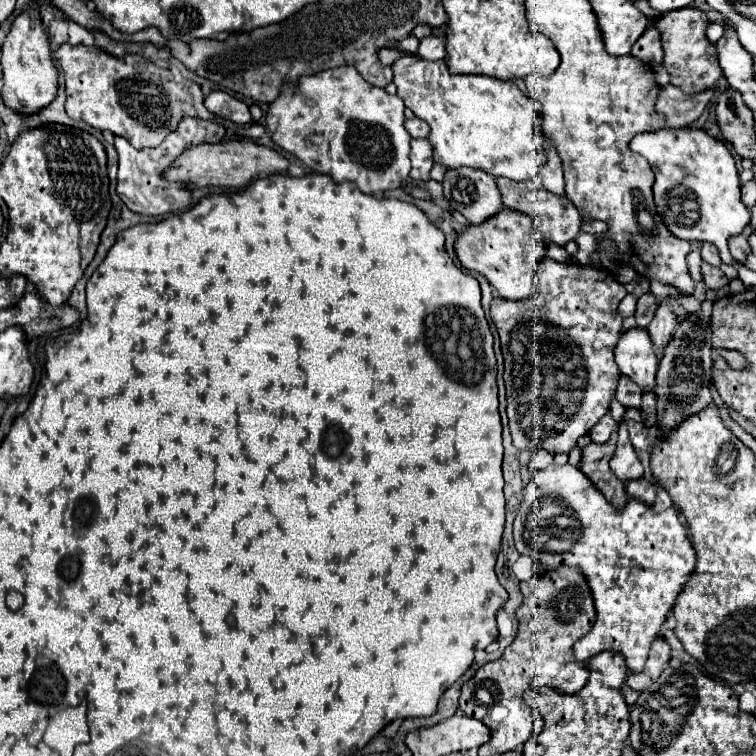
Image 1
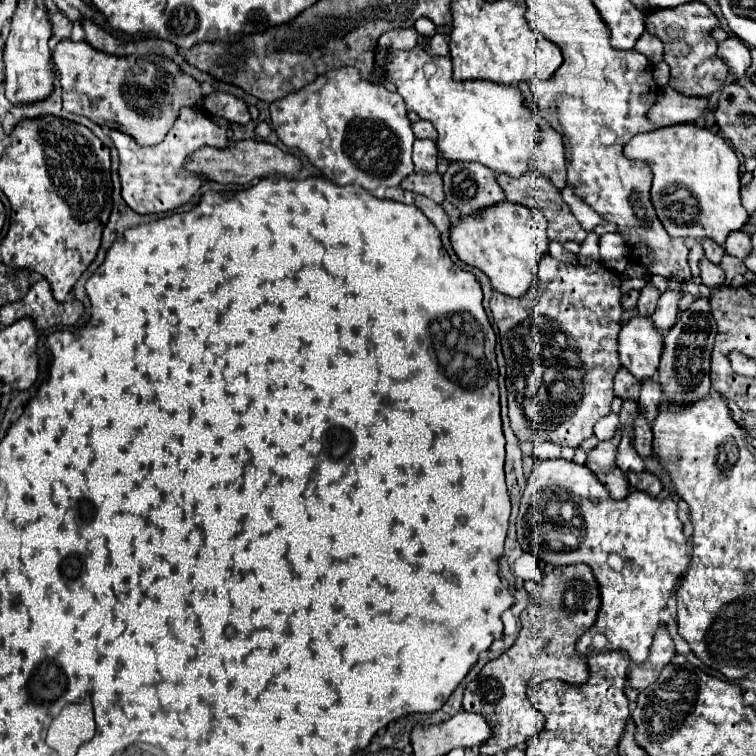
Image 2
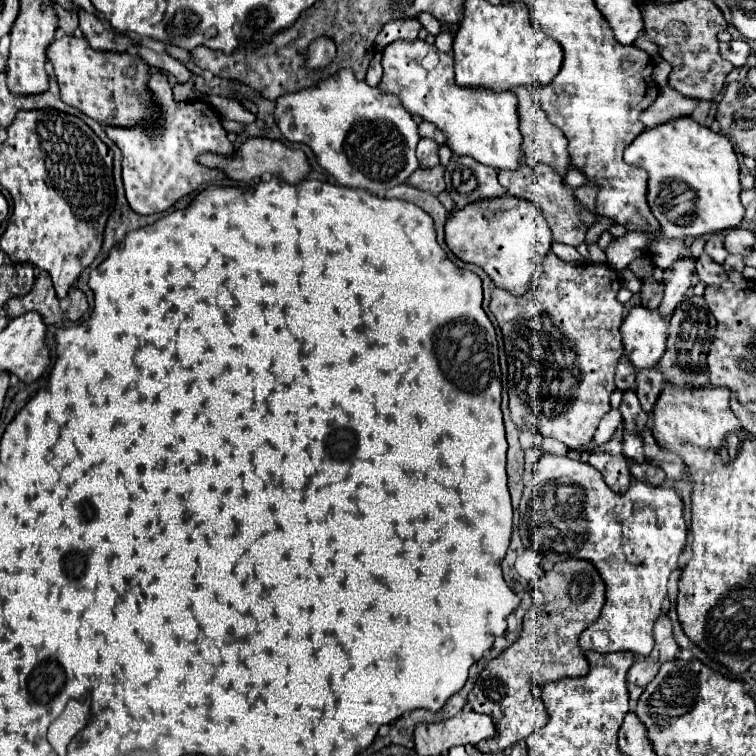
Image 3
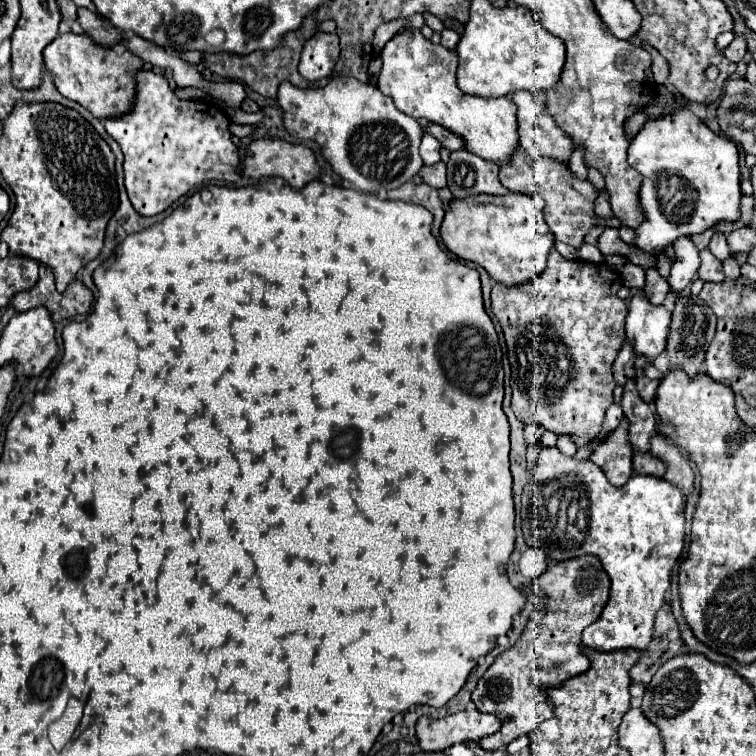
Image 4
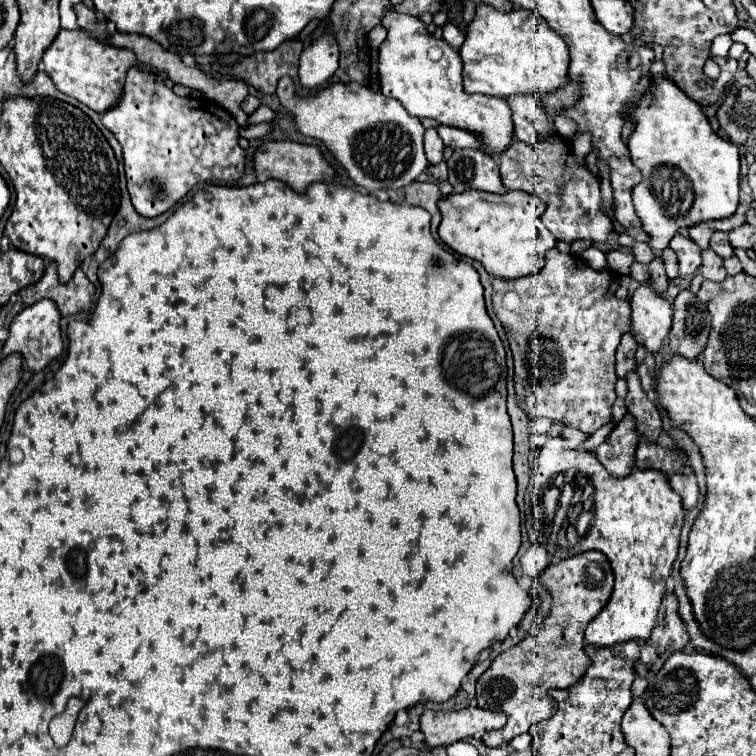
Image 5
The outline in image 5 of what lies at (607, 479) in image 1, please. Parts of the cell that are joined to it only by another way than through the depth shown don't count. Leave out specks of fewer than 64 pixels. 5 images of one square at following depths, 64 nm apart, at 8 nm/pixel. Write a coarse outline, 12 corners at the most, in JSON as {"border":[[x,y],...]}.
{"border":[[626,414],[594,452],[614,476],[634,470],[638,430]]}

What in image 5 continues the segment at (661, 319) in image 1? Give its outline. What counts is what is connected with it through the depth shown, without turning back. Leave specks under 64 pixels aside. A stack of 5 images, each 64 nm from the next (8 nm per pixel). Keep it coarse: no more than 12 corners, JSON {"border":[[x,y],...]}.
{"border":[[688,236],[670,240],[678,262],[680,278],[694,274],[702,262],[700,246]]}

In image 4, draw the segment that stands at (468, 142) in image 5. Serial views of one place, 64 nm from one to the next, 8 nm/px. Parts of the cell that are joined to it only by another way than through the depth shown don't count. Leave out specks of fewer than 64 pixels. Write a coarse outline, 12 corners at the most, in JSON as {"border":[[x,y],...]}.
{"border":[[430,124],[426,132],[436,136],[444,148],[460,150],[466,144],[462,136],[448,128]]}

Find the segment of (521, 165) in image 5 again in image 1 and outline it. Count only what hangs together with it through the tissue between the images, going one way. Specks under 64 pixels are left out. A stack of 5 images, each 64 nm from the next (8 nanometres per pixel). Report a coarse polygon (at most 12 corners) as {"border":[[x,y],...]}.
{"border":[[496,178],[506,208],[538,220],[564,246],[582,232],[578,208],[540,178]]}

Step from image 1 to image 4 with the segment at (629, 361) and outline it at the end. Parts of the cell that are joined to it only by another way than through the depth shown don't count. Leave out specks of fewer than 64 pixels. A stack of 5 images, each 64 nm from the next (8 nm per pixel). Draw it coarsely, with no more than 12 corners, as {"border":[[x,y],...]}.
{"border":[[644,290],[630,300],[626,338],[648,360],[666,348],[670,312]]}

